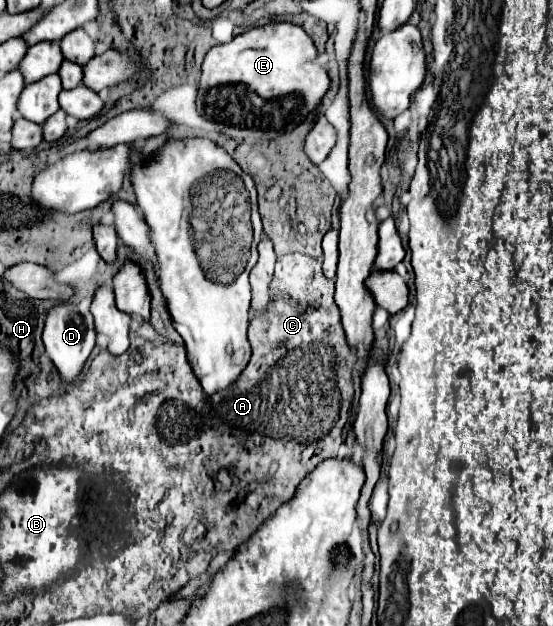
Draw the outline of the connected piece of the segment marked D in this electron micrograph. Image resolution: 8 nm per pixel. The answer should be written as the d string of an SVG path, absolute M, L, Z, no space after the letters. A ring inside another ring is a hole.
M64 301L54 305L52 309L48 309L46 313L46 325L44 325L44 345L46 345L46 353L50 355L50 359L54 361L54 365L58 367L60 375L64 381L74 381L78 377L78 373L82 371L88 355L92 353L94 345L96 345L96 329L94 329L94 319L92 315L80 315L78 305L72 301Z

